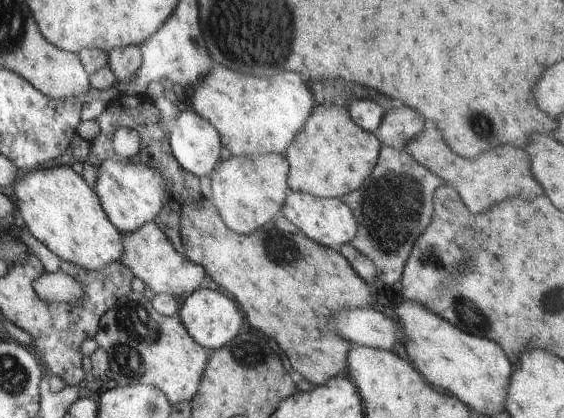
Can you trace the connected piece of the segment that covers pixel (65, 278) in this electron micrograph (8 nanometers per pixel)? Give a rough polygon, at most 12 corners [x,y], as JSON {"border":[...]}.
{"border":[[45,271],[32,283],[38,298],[83,305],[83,285],[74,277]]}

